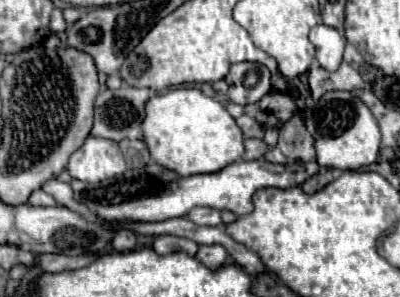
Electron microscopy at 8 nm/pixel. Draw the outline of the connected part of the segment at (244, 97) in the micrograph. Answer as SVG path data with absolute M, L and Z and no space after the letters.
M257 62L231 64L225 82L229 84L229 100L243 106L249 102L259 102L271 90L269 70Z

